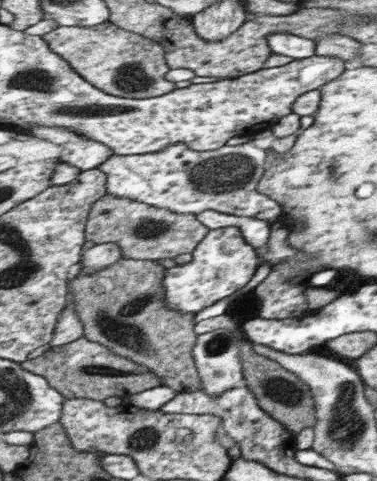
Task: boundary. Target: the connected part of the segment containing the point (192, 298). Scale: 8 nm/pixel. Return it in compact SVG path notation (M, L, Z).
M233 226L212 229L207 234L207 238L195 248L193 254L189 263L176 264L175 267L168 268L163 281L164 289L167 290L166 305L180 313L196 314L232 295L238 289L242 289L254 277L254 273L259 267L257 250L244 239L241 231Z

